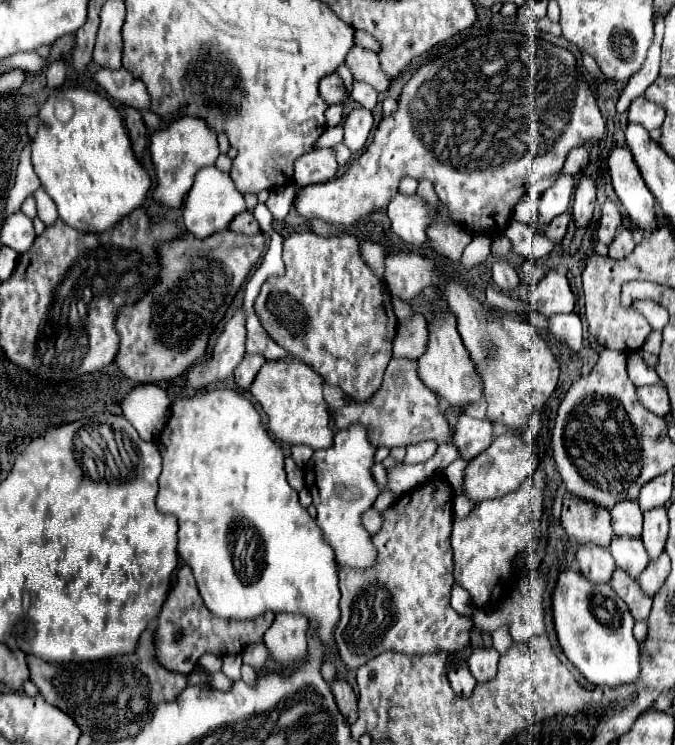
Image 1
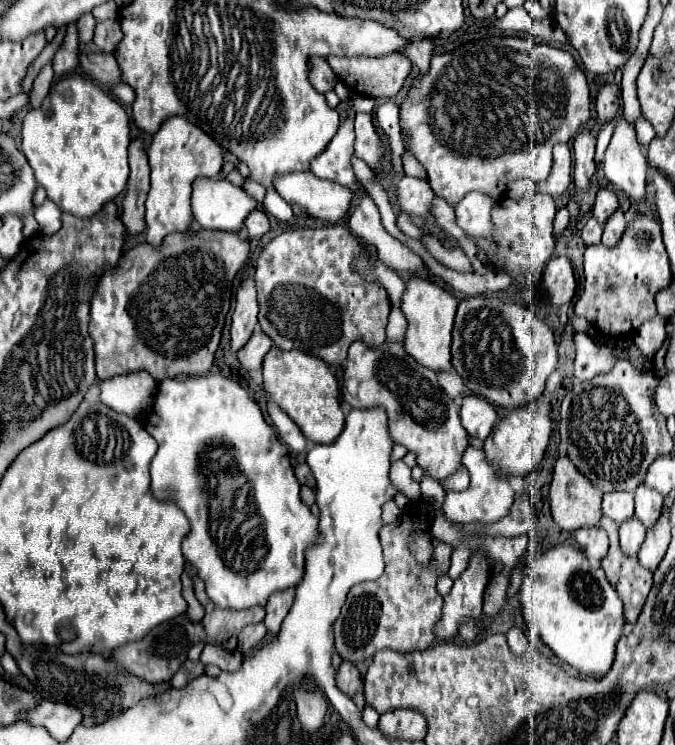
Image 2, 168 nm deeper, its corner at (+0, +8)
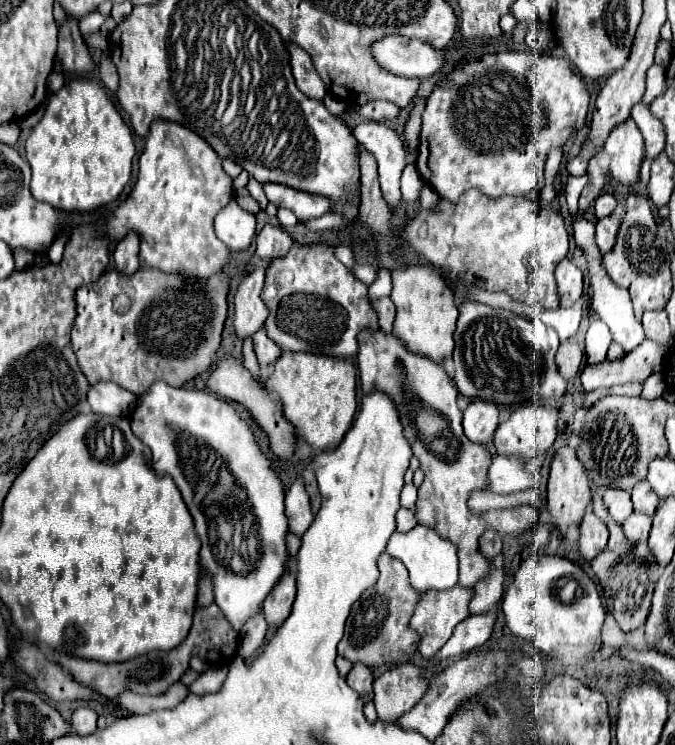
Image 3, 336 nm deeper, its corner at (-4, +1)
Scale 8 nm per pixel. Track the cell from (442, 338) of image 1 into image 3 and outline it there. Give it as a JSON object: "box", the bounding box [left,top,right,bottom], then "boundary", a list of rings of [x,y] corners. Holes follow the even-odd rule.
{"box":[391,266,459,362],"boundary":[[[401,266],[391,270],[393,276],[393,292],[391,300],[397,306],[397,318],[393,326],[393,334],[409,346],[411,352],[431,358],[433,362],[443,362],[453,354],[453,332],[459,310],[455,306],[453,290],[445,284],[437,270],[429,266]]]}

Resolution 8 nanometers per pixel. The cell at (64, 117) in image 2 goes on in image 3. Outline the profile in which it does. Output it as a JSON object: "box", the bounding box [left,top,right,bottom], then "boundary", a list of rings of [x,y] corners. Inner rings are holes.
{"box":[25,78,135,212],"boundary":[[[77,78],[67,82],[59,92],[49,94],[45,114],[39,120],[39,124],[31,130],[25,142],[25,150],[27,150],[27,162],[31,164],[33,170],[31,194],[39,202],[47,202],[57,210],[67,210],[67,212],[99,210],[101,206],[113,202],[131,180],[133,156],[135,156],[131,128],[123,122],[113,102],[107,98],[105,90],[95,80]]]}

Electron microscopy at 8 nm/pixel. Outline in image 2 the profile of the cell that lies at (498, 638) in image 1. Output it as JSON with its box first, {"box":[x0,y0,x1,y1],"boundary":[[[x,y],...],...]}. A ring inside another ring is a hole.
{"box":[483,575,509,615],"boundary":[[[497,575],[491,577],[487,587],[485,587],[485,595],[483,595],[483,613],[485,615],[497,615],[499,609],[505,603],[505,593],[509,587],[509,579],[505,575]]]}

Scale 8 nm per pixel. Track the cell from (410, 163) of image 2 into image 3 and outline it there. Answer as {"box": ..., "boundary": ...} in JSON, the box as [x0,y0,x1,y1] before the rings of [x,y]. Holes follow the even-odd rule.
{"box":[405,98,425,152],"boundary":[[[419,98],[407,118],[405,124],[405,138],[407,138],[407,148],[411,152],[417,152],[417,144],[419,144],[419,134],[421,134],[421,112],[425,110],[425,98]]]}

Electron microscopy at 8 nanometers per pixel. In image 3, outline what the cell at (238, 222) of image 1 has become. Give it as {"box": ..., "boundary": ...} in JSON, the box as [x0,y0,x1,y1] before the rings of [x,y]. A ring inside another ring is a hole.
{"box":[255,224,293,258],"boundary":[[[271,224],[263,226],[261,232],[257,232],[255,240],[257,240],[257,256],[259,258],[279,258],[293,244],[289,234],[283,228],[271,226]]]}

